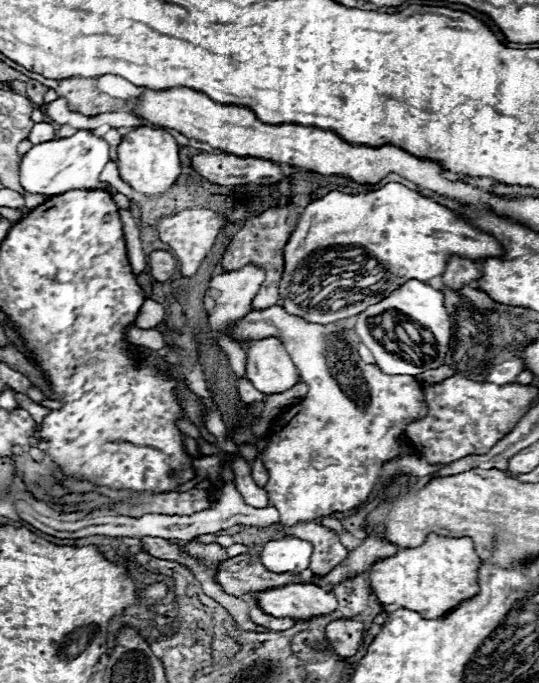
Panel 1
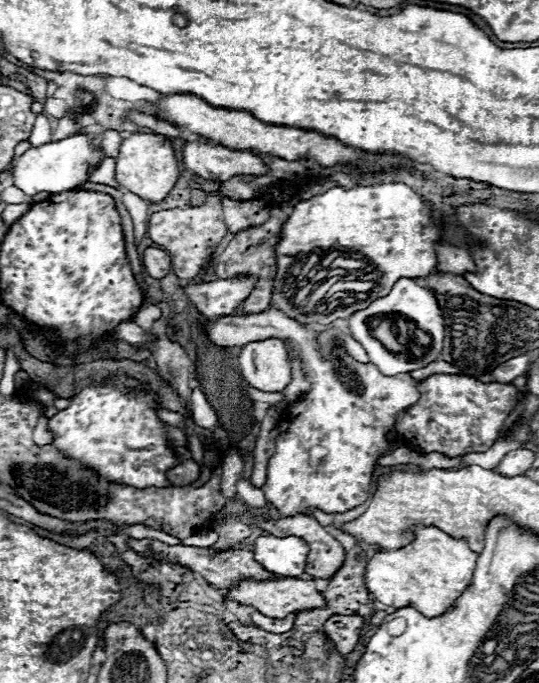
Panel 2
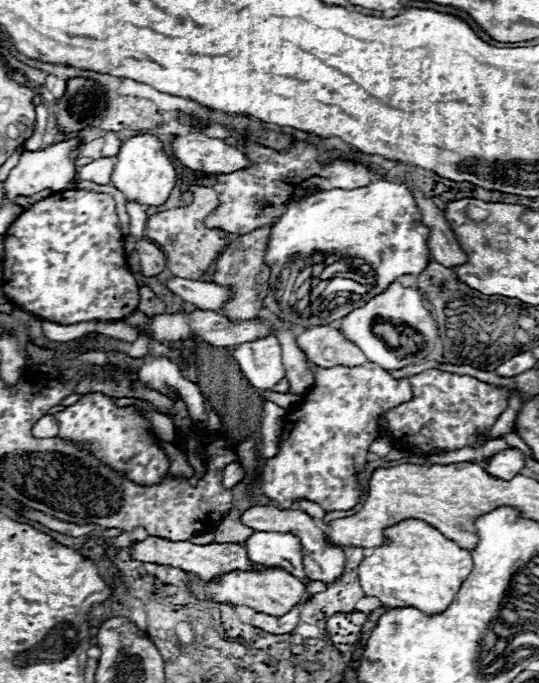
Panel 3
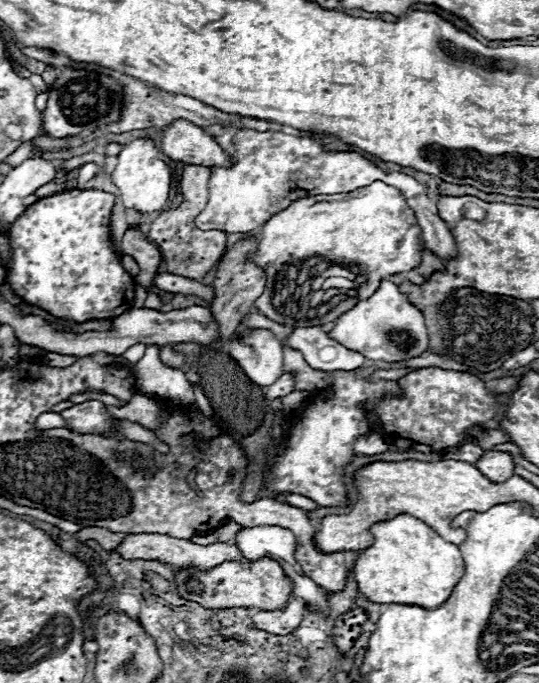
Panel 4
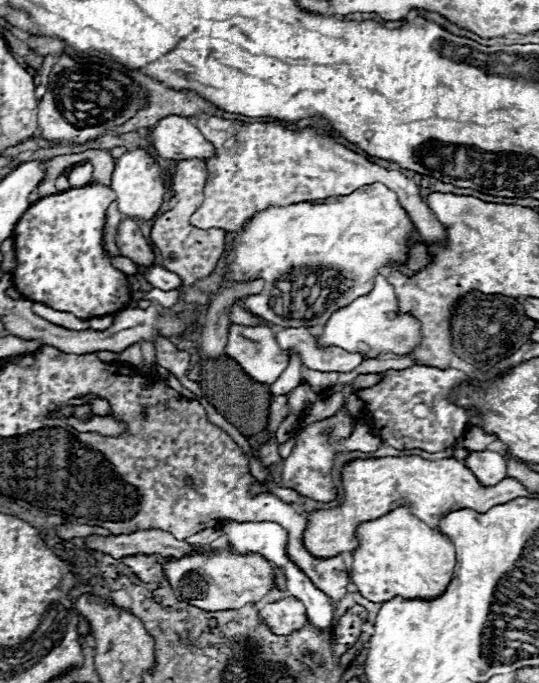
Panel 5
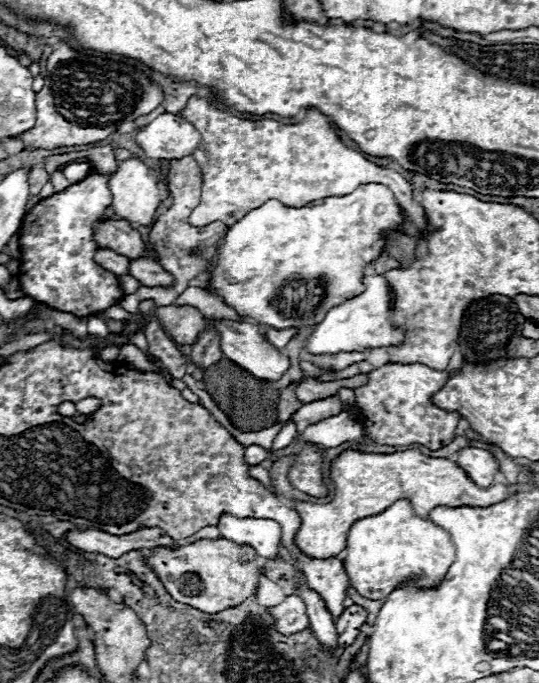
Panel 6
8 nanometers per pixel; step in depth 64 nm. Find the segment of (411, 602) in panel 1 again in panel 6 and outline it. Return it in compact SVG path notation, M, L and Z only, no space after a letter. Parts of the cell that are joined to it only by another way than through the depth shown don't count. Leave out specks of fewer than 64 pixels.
M398 500L382 514L362 518L348 532L344 568L350 586L364 598L386 600L406 578L416 576L422 586L438 586L454 562L454 544L442 528L414 514L408 500Z

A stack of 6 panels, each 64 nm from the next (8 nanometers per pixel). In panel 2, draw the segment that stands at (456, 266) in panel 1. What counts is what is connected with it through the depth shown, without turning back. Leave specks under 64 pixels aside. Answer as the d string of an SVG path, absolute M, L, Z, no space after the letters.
M440 242L436 246L436 252L438 252L438 270L456 276L464 276L466 272L476 272L476 264L468 254L468 250Z

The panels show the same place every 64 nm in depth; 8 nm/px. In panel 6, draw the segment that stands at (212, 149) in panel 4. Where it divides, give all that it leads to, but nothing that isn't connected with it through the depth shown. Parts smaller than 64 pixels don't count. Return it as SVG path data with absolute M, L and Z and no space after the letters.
M162 114L156 120L152 120L148 126L144 126L136 142L150 158L182 158L190 156L200 146L200 134L196 128L176 114Z

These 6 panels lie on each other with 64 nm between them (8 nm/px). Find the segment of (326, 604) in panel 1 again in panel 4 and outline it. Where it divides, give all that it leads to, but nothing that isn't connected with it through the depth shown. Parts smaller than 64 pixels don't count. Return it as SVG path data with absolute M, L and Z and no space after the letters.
M244 560L224 562L212 572L200 572L196 568L182 568L176 574L178 592L182 598L198 602L204 608L258 608L258 610L280 610L286 608L292 598L292 580L284 574L282 566L274 560Z

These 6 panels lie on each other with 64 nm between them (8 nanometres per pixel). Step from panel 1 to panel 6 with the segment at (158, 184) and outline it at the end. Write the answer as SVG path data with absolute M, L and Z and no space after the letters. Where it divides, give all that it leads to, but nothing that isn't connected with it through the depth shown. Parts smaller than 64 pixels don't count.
M128 158L118 164L118 170L110 176L108 186L112 190L112 208L120 220L132 222L132 226L146 226L154 220L156 210L162 202L160 176L150 170L140 158Z

